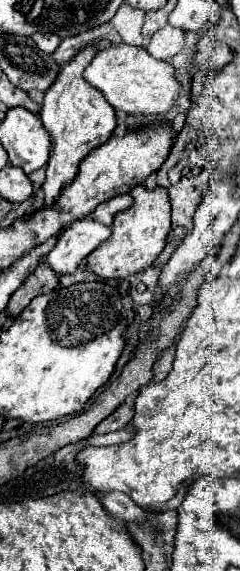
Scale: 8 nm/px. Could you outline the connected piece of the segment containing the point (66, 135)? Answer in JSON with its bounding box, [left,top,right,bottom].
[40,41,116,205]

